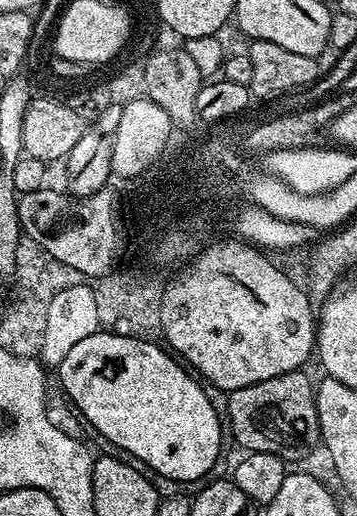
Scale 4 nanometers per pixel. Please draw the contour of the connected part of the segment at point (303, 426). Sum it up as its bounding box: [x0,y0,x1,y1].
[226,370,322,461]

